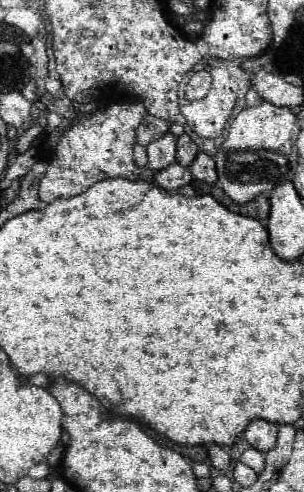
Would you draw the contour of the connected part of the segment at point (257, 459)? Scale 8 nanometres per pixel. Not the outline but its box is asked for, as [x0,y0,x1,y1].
[240,448,266,474]

